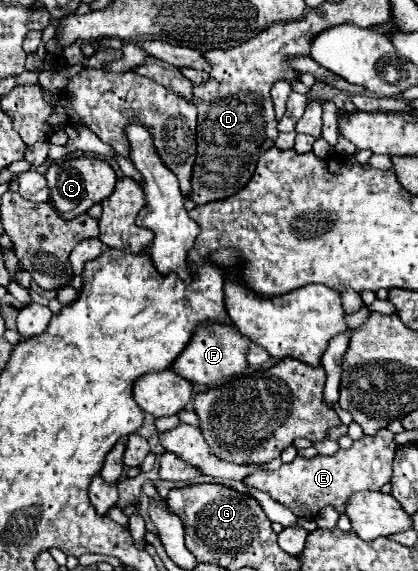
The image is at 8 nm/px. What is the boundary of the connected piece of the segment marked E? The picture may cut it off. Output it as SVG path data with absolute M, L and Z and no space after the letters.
M380 429L372 437L366 435L354 441L354 445L348 451L340 449L332 457L324 455L312 459L296 457L292 463L282 465L278 471L256 471L254 475L246 477L244 483L248 487L268 493L274 501L292 509L296 517L316 517L318 511L326 505L334 505L338 513L344 513L344 503L348 501L350 495L362 489L378 491L384 483L390 481L394 453L396 453L394 435L388 429Z

